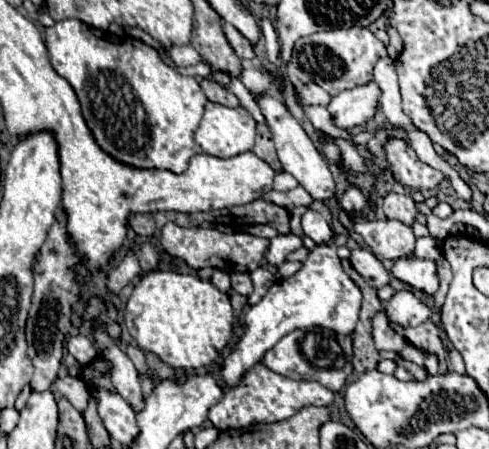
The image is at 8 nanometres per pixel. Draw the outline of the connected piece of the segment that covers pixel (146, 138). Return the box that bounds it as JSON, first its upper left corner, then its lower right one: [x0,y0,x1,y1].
[45,19,207,173]

